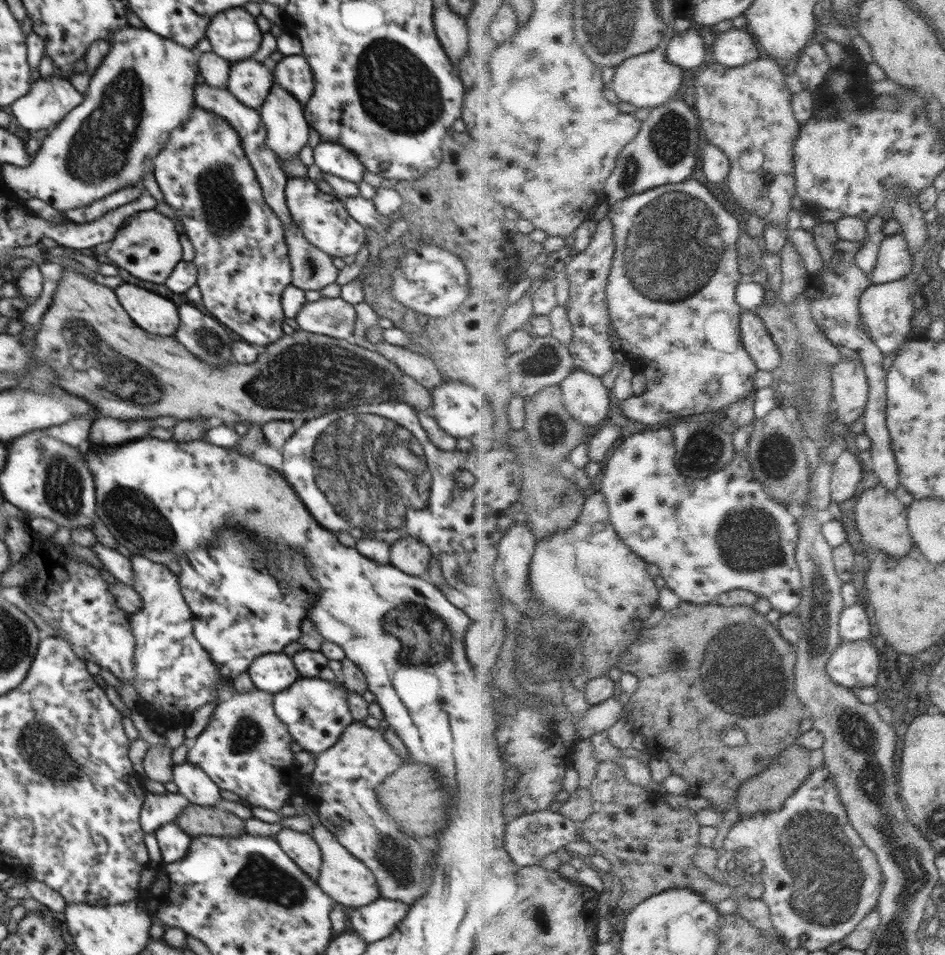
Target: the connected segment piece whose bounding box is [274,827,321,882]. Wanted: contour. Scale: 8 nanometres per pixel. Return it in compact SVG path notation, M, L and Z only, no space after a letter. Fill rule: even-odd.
M281 827L274 838L288 857L316 882L321 868L321 850L314 837L306 832Z

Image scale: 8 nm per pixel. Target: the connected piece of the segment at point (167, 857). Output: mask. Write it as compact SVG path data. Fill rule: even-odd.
M175 821L164 823L156 829L155 836L163 862L167 864L183 859L192 842L192 837L186 834Z

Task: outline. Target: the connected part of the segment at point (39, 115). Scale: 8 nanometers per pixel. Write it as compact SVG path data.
M58 74L38 78L30 90L14 101L13 120L27 131L46 130L50 124L60 122L76 105L83 101L83 94L70 84L69 78Z

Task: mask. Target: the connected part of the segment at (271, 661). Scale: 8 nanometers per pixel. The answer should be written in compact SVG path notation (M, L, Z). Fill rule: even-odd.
M284 652L263 654L255 658L247 672L256 689L274 695L300 678L292 660Z

